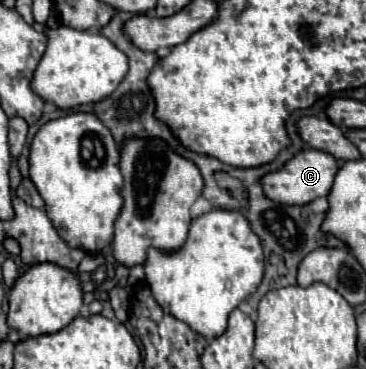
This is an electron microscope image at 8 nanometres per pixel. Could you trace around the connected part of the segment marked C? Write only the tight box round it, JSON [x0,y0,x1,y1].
[259,149,339,205]

